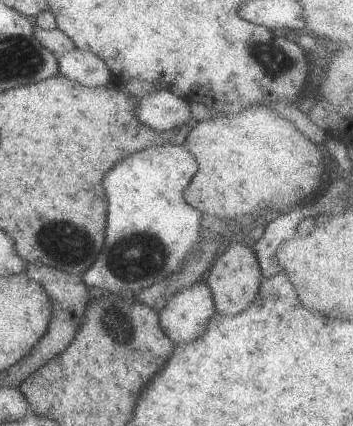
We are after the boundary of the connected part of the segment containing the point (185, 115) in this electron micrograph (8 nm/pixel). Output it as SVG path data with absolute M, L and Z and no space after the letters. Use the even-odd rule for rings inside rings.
M165 90L137 100L135 106L135 118L157 133L164 134L169 129L182 127L189 122L193 126L195 123L191 118L189 102Z

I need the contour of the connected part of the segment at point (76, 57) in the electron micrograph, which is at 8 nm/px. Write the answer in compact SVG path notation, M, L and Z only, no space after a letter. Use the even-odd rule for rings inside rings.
M75 47L57 59L57 74L83 86L106 86L111 78L109 72L98 57Z

